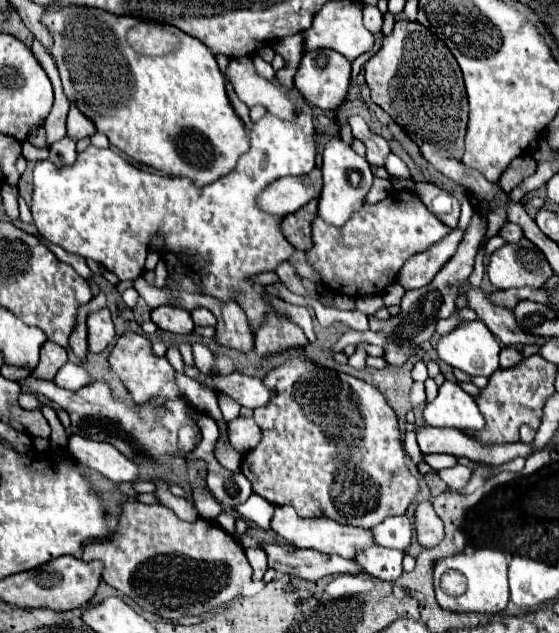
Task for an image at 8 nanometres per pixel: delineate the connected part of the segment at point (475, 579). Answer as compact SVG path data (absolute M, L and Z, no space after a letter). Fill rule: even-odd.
M477 548L471 554L455 554L449 558L443 558L441 562L435 564L435 572L433 572L433 584L435 584L435 594L437 594L437 602L441 604L441 608L445 610L453 610L453 612L487 612L487 614L495 614L505 610L507 602L509 602L509 584L507 584L507 564L509 558L495 548ZM447 570L459 570L465 574L467 578L467 590L463 596L447 596L441 588L439 588L439 578L447 572Z

